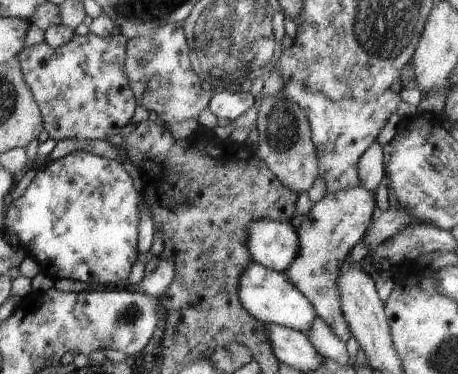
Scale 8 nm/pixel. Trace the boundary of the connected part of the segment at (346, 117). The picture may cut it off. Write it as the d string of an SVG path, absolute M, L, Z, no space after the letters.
M297 84L285 85L276 96L289 98L307 112L313 132L312 139L318 147L319 174L325 179L327 192L337 192L360 184L357 167L360 157L376 142L377 134L385 126L389 116L396 113L401 102L400 94L392 90L383 90L379 96L361 102L355 98L331 100L325 94L313 94L309 87L303 88Z

